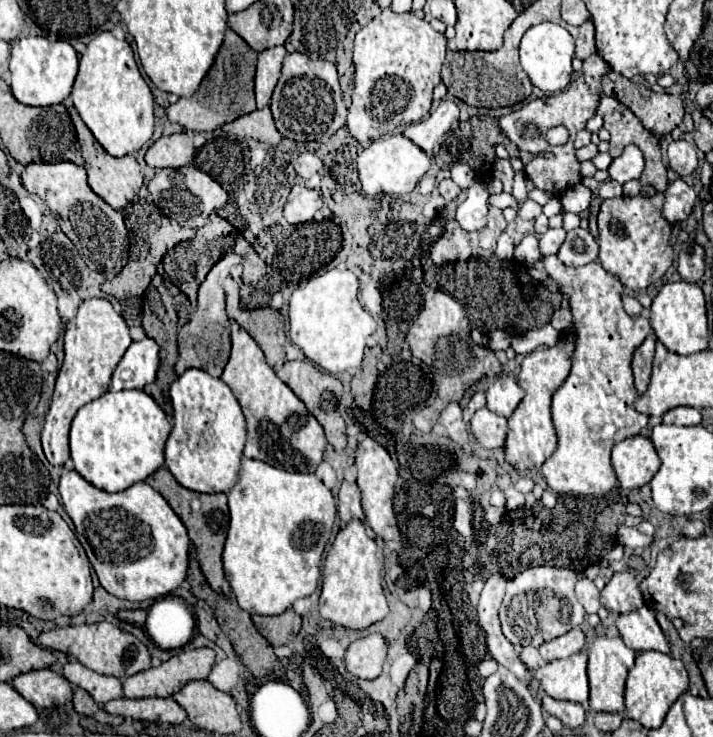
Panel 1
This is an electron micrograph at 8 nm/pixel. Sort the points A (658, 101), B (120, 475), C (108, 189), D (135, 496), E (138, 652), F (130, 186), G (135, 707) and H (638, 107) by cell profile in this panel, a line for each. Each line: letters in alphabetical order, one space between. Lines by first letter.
A H
B
C F
D
E
G

